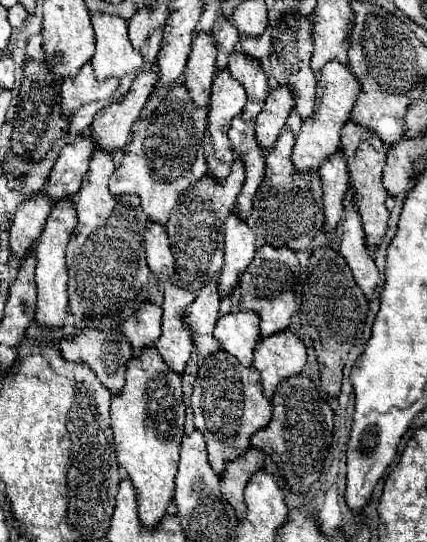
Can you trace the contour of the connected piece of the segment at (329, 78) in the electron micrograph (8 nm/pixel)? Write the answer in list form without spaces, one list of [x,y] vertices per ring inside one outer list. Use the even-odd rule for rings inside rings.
[[[329,61],[317,75],[317,101],[315,101],[315,113],[313,117],[303,121],[301,133],[297,135],[297,143],[293,147],[293,165],[299,173],[307,173],[313,169],[319,169],[325,159],[335,155],[339,149],[341,129],[349,121],[351,109],[355,105],[355,99],[359,97],[361,83],[351,75],[347,65],[341,65],[337,61]]]

